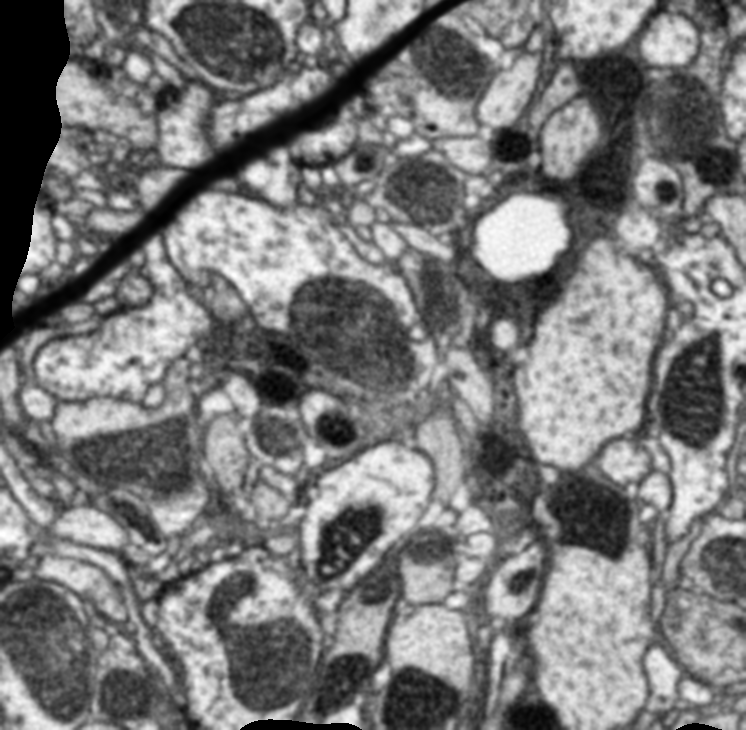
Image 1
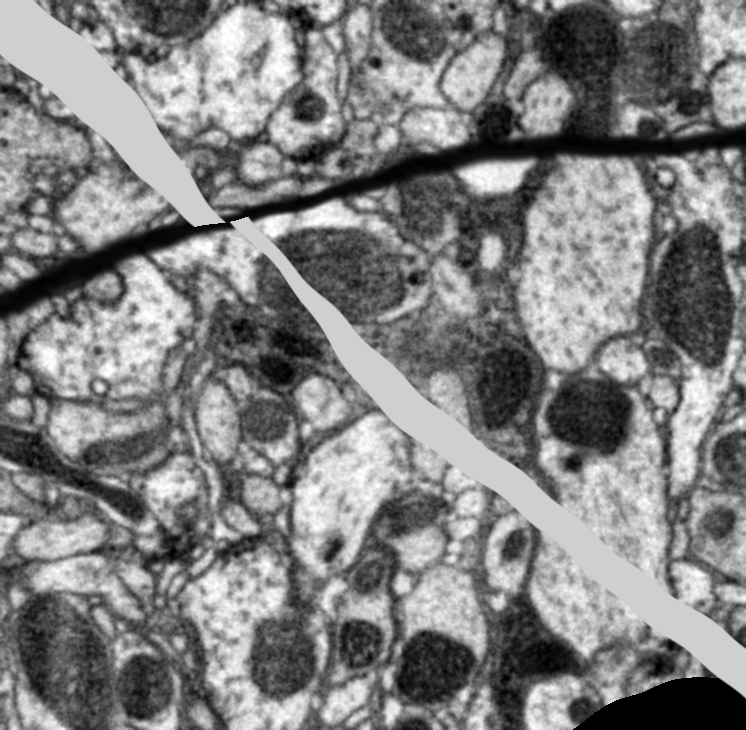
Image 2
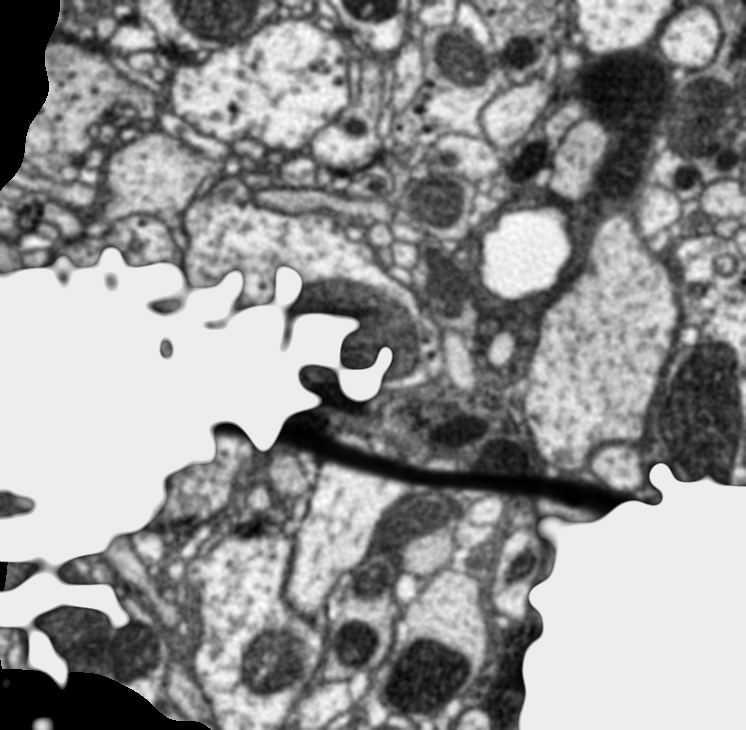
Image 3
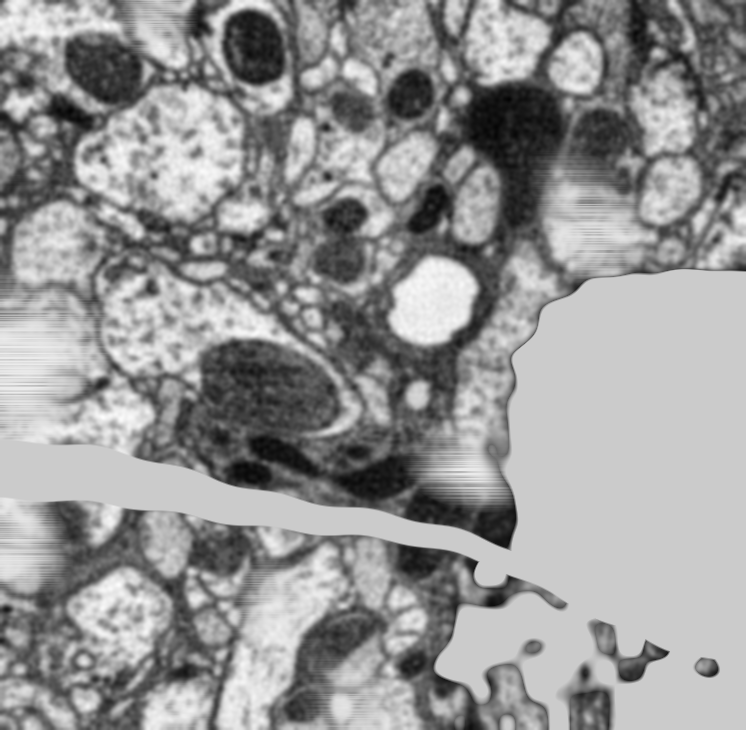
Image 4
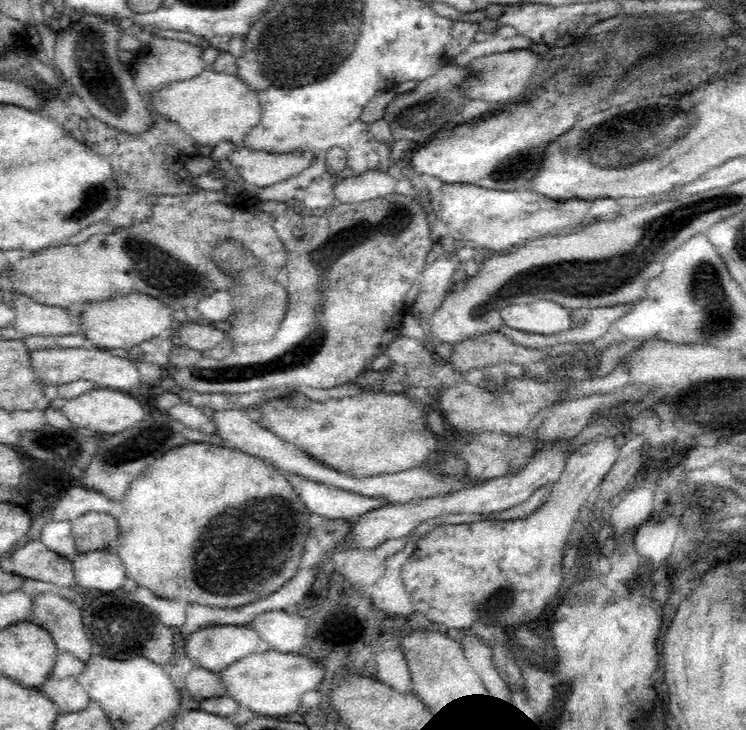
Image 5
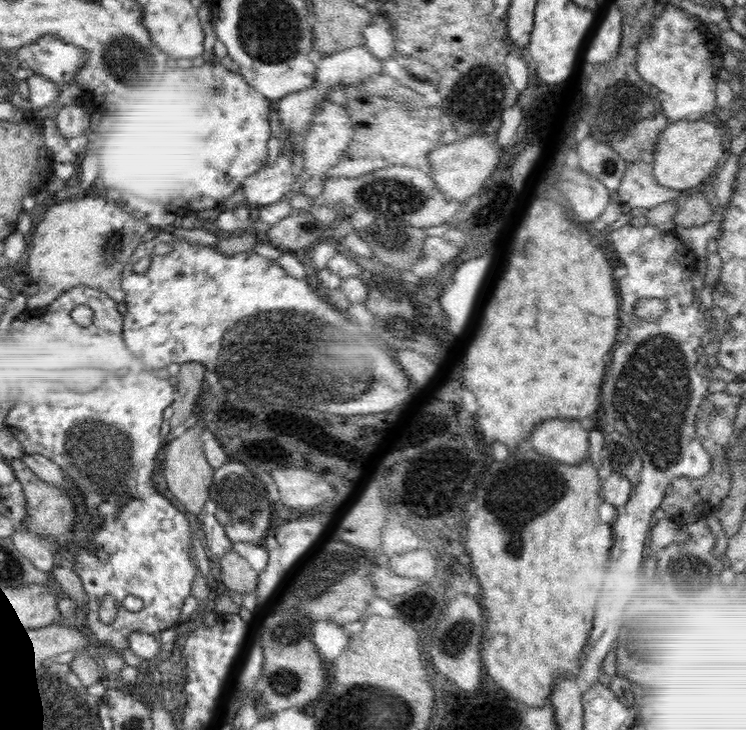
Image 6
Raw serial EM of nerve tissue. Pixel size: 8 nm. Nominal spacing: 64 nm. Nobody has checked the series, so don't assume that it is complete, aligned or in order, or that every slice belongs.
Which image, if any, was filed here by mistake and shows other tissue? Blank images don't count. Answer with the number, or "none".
5

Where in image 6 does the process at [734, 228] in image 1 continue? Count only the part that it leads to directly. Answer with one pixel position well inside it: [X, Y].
[638, 188]

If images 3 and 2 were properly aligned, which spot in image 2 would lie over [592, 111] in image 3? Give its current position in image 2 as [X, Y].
[547, 72]

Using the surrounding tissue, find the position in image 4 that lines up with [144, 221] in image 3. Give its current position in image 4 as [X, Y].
[56, 291]

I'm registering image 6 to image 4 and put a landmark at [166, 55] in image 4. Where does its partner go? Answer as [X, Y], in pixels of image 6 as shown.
[185, 42]

